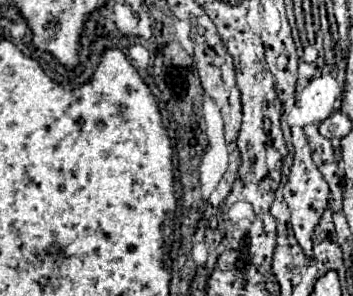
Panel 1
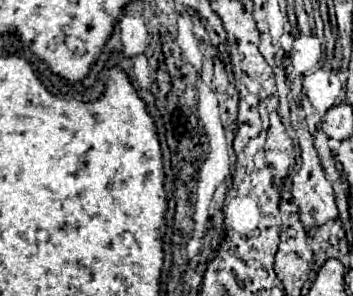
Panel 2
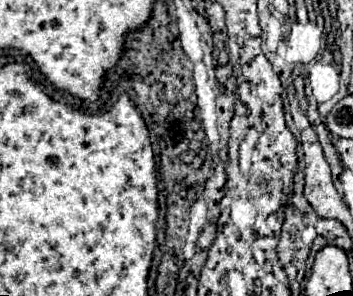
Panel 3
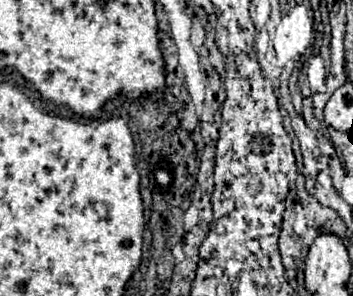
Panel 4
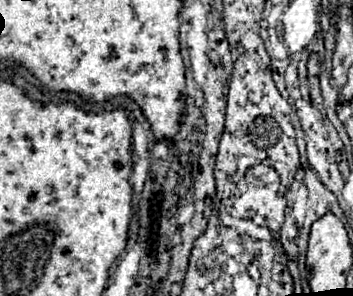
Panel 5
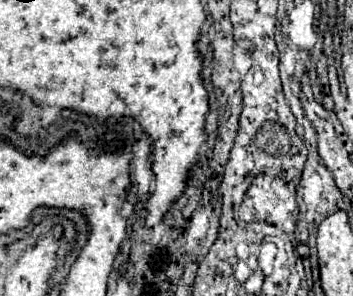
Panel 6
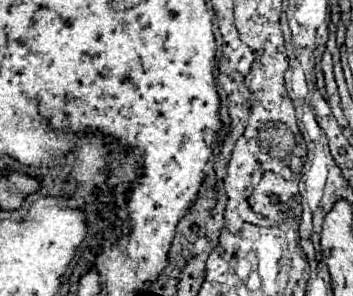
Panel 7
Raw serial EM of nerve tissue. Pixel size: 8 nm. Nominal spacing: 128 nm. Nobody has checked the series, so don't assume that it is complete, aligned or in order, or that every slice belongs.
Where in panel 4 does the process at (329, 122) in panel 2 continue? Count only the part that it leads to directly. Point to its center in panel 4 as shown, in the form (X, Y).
(342, 113)

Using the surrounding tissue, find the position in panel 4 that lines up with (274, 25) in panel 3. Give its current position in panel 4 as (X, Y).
(264, 26)

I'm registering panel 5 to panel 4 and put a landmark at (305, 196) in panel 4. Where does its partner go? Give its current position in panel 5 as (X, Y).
(304, 188)

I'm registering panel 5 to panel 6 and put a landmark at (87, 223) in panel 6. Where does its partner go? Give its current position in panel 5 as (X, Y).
(80, 212)

